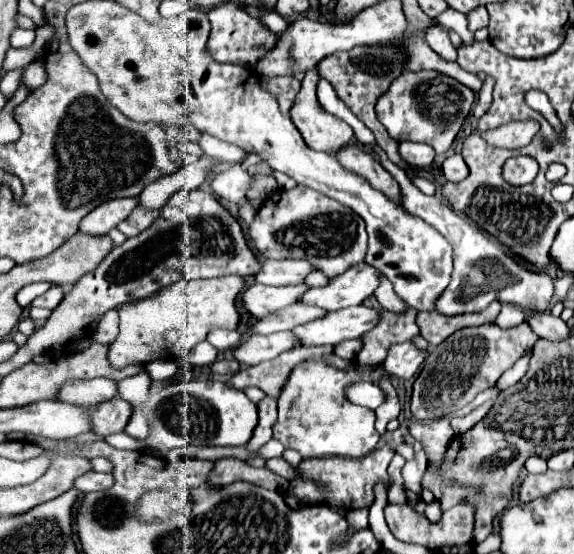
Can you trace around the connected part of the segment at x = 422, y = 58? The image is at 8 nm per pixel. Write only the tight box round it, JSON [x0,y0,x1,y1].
[404,35,482,91]

